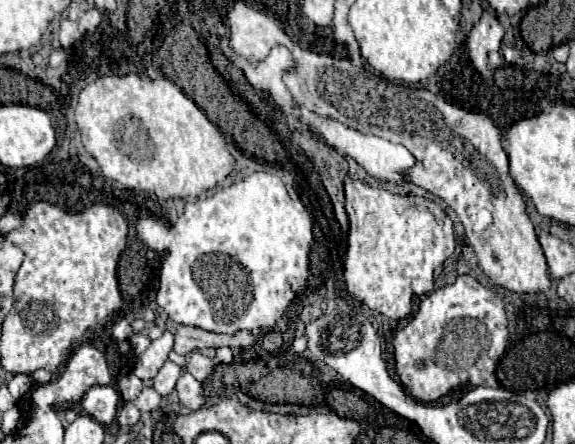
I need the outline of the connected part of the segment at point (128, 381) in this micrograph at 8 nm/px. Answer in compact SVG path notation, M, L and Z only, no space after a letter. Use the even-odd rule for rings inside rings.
M130 374L130 376L126 376L126 378L120 380L118 390L120 390L120 394L122 394L124 400L134 400L136 394L142 390L142 382L136 376Z

